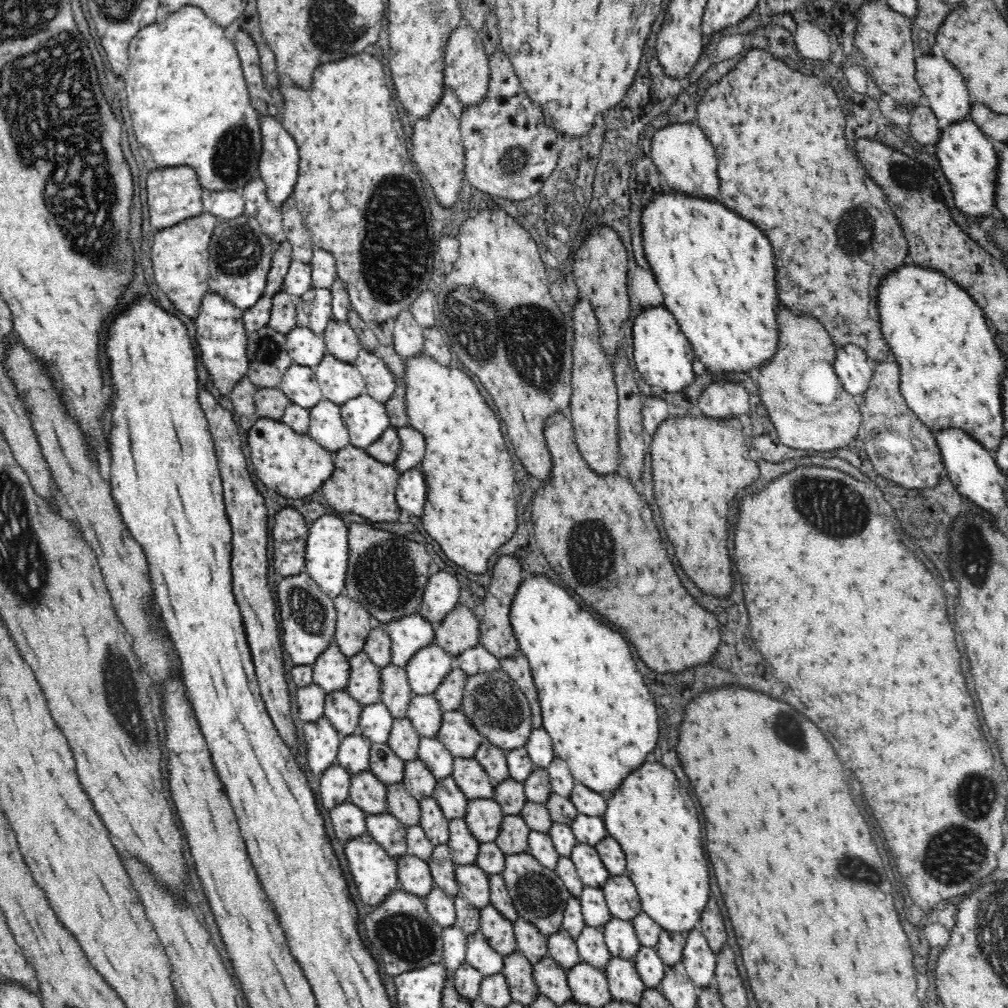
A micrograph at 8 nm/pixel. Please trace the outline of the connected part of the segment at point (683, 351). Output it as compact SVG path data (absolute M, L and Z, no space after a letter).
M663 305L642 308L632 322L634 361L642 379L655 391L682 392L695 377L695 353L675 316Z

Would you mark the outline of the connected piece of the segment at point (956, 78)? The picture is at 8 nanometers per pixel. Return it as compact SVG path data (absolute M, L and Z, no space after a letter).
M922 55L915 58L915 79L920 85L923 102L926 103L936 118L942 124L959 123L968 120L970 112L970 98L964 84L964 78L952 64L942 56Z

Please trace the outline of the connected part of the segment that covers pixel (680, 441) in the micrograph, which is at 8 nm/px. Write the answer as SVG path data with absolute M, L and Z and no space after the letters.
M678 416L664 419L650 446L654 496L662 526L684 572L702 592L726 596L732 592L732 560L728 552L728 514L736 492L758 478L758 465L748 453L749 439L737 418Z

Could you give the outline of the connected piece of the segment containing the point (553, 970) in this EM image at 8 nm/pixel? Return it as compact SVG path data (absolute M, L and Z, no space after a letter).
M548 955L540 959L540 962L533 966L532 974L538 985L538 992L560 1007L572 999L566 978L567 972Z

